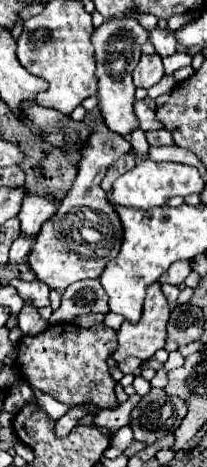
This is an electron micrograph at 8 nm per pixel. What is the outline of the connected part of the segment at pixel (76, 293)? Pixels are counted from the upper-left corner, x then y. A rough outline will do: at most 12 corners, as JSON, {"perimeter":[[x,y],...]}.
{"perimeter":[[81,280],[65,290],[49,322],[109,312],[99,280]]}

